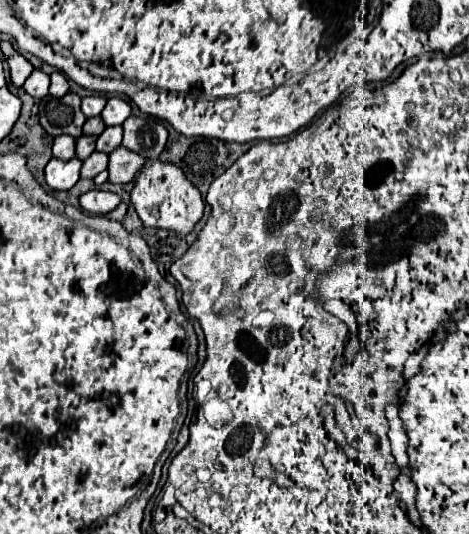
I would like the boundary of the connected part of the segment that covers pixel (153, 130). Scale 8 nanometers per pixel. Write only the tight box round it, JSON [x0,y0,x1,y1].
[123,116,167,160]

